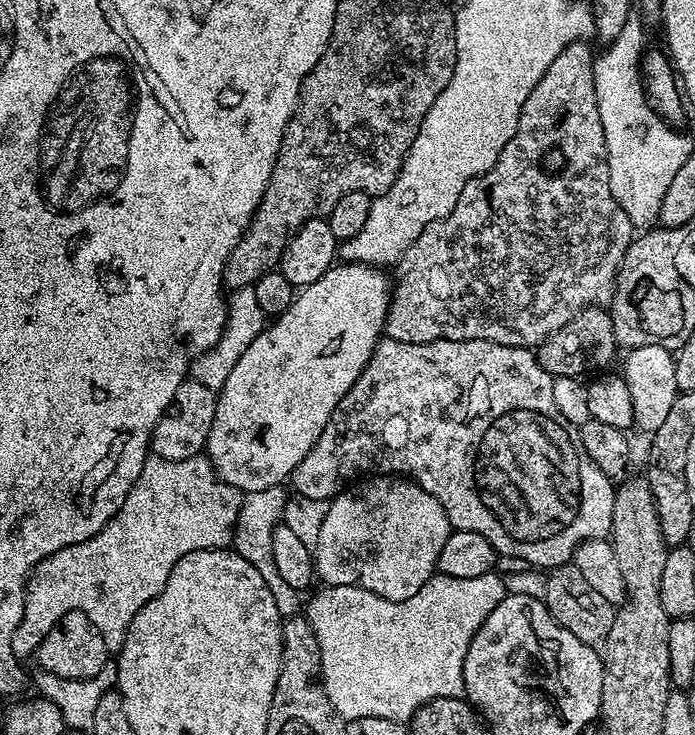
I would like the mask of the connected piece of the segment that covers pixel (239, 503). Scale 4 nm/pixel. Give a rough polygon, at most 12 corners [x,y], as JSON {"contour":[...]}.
{"contour":[[201,454],[149,455],[94,538],[28,578],[12,652],[85,612],[119,653],[178,558],[229,545],[282,618],[290,492],[243,496]]}

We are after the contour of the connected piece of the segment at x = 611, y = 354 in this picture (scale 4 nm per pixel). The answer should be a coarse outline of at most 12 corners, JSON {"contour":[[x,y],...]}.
{"contour":[[584,308],[539,345],[552,377],[599,373],[618,353],[611,311]]}

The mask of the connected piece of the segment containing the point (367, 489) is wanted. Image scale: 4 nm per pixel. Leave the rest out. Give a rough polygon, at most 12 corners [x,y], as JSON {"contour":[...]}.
{"contour":[[395,474],[332,497],[325,585],[414,598],[452,523]]}

